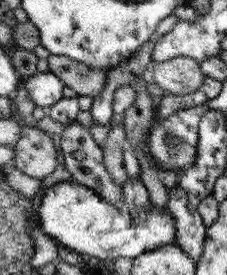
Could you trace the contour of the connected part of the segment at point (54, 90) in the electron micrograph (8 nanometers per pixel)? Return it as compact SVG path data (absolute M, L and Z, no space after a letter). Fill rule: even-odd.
M49 70L25 77L23 86L27 88L29 96L35 102L35 107L44 107L45 109L58 103L63 98L63 89L65 89L63 80Z

